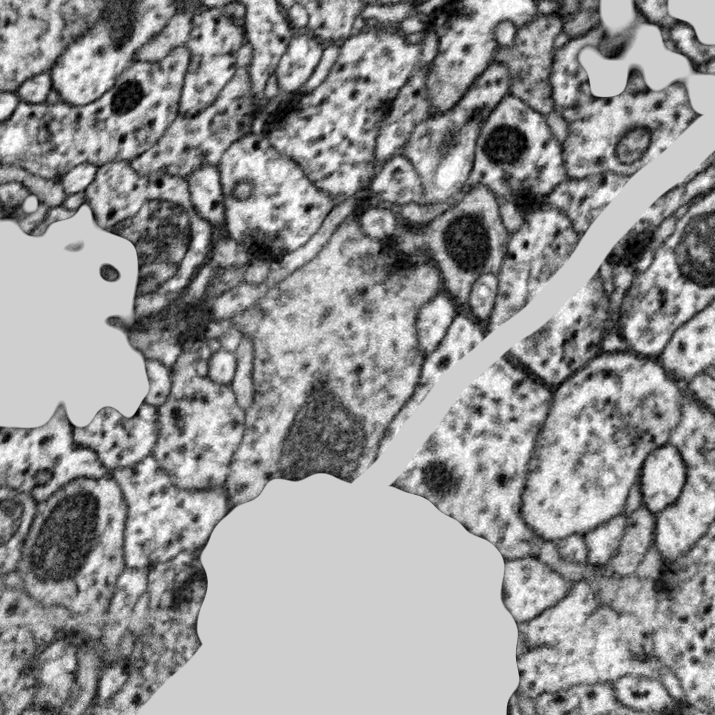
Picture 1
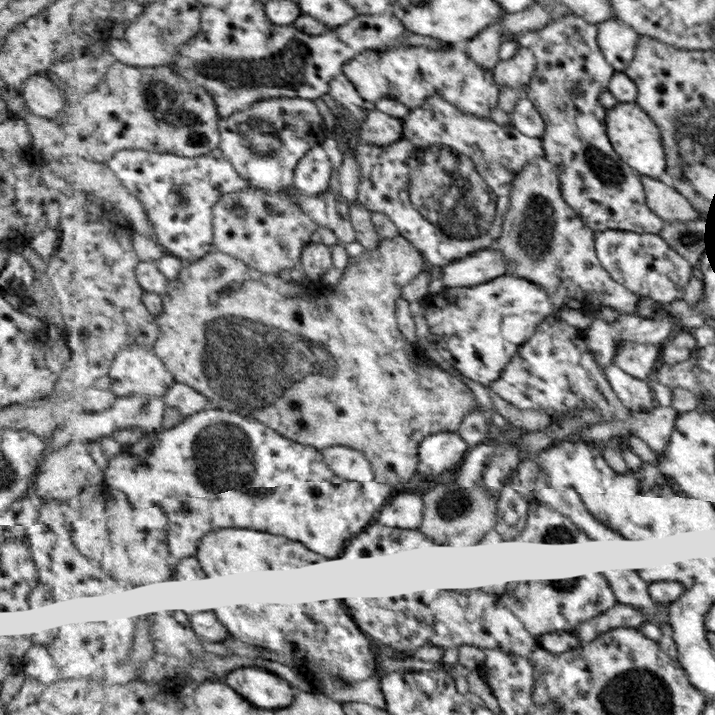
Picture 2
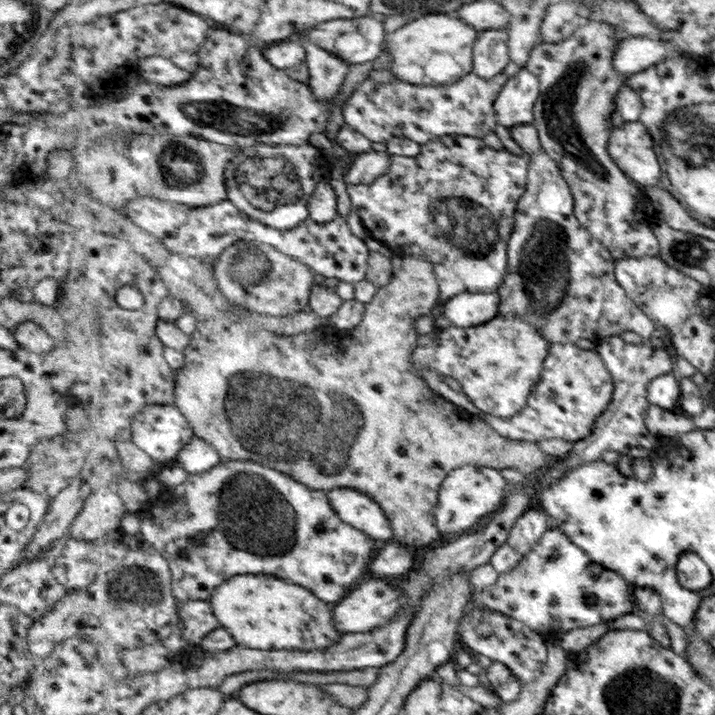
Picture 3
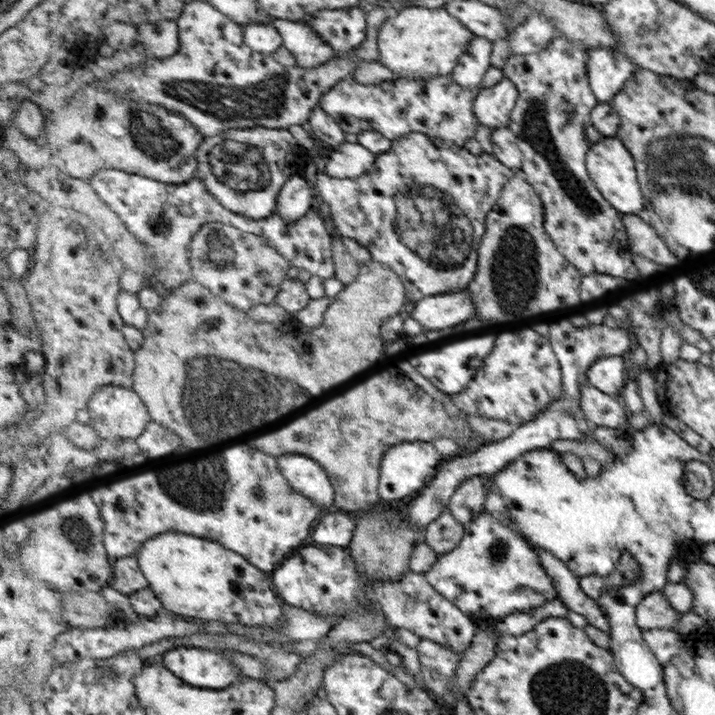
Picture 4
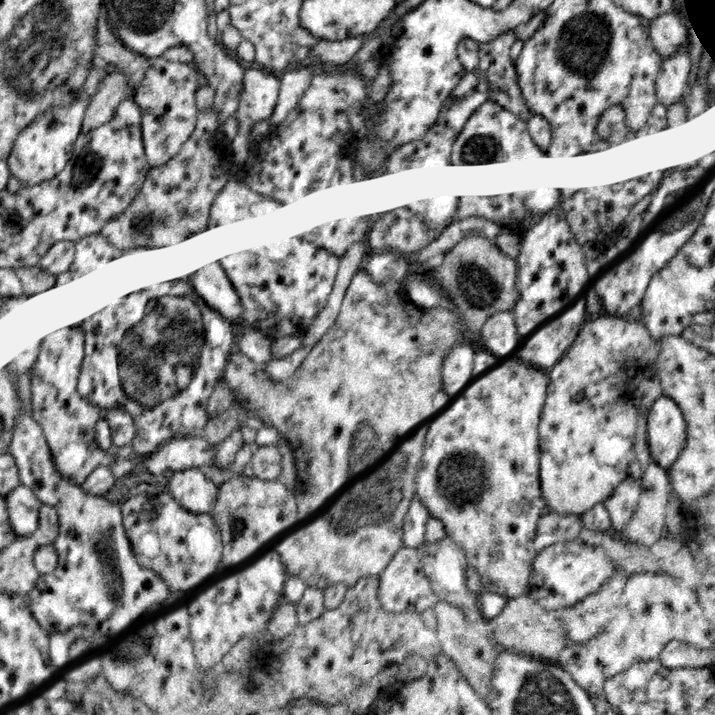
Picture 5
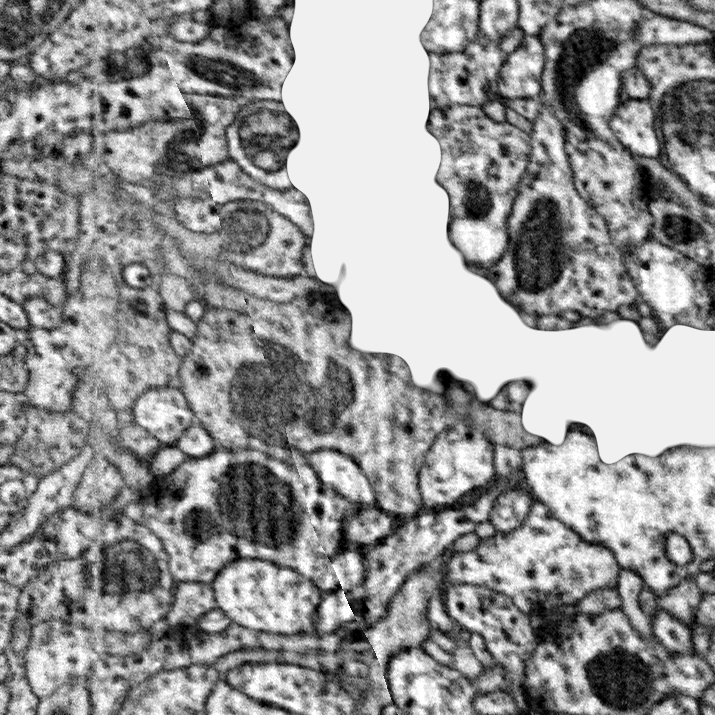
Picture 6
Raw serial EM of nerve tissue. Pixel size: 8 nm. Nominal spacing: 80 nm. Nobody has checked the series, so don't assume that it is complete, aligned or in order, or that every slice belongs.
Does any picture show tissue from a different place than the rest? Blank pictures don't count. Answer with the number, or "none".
none

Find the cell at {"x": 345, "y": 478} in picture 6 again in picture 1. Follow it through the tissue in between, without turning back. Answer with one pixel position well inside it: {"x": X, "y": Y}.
{"x": 436, "y": 314}

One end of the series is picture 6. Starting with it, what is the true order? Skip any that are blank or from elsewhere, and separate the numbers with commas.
6, 3, 4, 2, 5, 1

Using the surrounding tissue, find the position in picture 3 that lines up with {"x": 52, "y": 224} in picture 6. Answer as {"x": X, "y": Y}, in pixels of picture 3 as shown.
{"x": 42, "y": 250}

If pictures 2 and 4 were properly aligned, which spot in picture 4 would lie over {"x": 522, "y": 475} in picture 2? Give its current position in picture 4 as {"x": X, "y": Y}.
{"x": 487, "y": 490}

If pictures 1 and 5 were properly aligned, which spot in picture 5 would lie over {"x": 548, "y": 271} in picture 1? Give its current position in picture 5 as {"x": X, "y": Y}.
{"x": 559, "y": 293}

